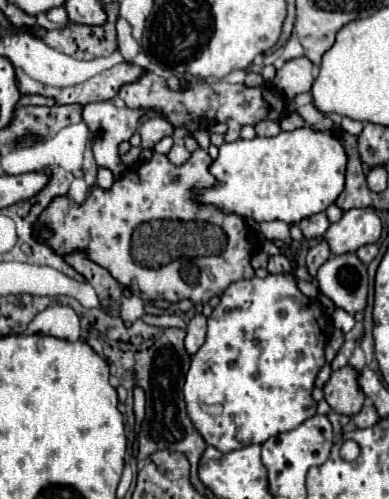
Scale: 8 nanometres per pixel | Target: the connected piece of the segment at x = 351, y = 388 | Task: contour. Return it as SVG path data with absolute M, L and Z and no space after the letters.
M347 365L333 371L325 385L325 401L341 415L357 415L365 403L365 393L359 387L359 369Z

